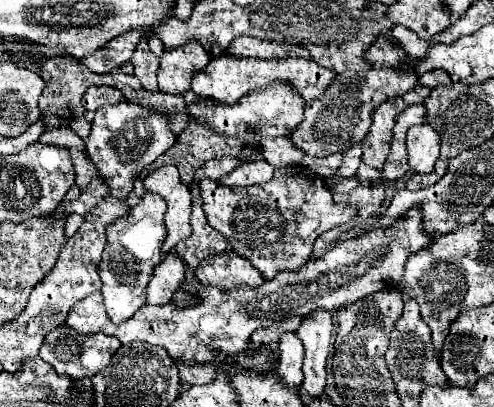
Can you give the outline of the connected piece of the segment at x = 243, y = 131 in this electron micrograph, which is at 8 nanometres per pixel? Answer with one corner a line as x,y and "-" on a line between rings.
275,81
267,89
243,97
235,105
225,105
225,103
213,101
213,99
201,99
199,103
191,103
187,107
189,107
191,119
205,123
209,129
213,129
217,133
237,137
245,145
249,145
249,143
259,143
261,139
273,139
273,137
289,135
297,127
297,123
301,123
305,103
299,97
299,93
293,91
287,83

